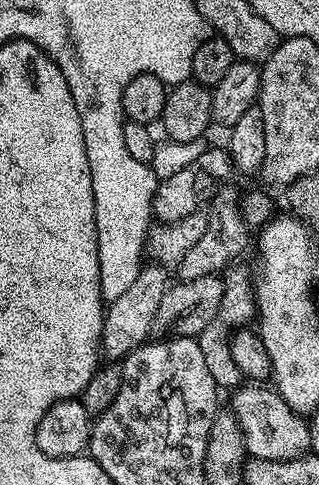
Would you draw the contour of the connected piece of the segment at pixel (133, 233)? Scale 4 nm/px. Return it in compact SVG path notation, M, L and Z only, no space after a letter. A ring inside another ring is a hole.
M96 147L86 149L92 175L94 222L100 259L100 291L103 302L109 303L136 280L144 264L144 244L152 223L154 192L159 178L150 165L128 155L125 147L106 147L106 155L92 155Z

